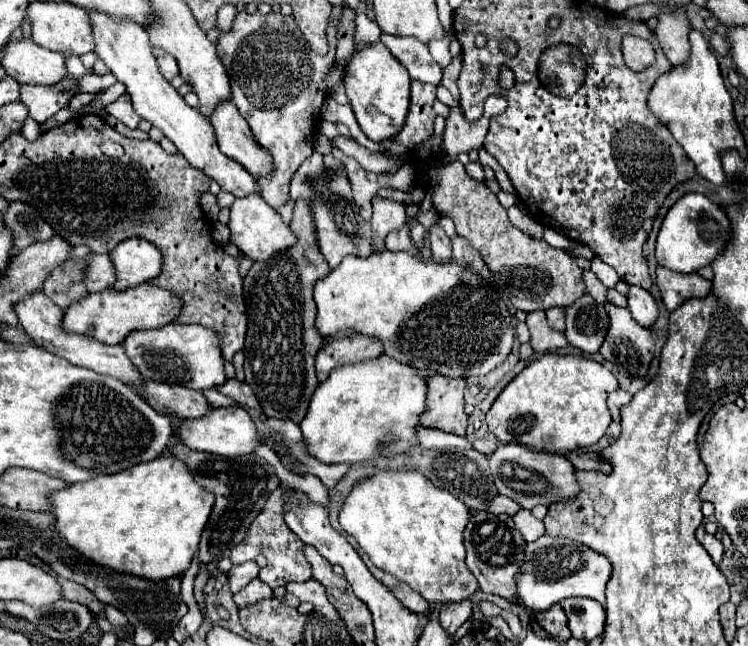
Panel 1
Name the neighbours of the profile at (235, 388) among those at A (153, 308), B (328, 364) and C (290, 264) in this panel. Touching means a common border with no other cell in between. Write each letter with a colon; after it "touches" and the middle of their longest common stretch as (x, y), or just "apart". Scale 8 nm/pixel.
A: apart
B: apart
C: touches (255, 394)

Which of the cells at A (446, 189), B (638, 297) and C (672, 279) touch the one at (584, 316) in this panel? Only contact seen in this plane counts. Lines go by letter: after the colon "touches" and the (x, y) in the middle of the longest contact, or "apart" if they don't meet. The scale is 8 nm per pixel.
A: touches (575, 301)
B: apart
C: apart

